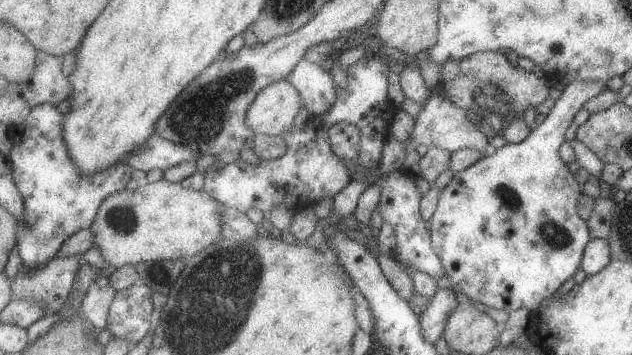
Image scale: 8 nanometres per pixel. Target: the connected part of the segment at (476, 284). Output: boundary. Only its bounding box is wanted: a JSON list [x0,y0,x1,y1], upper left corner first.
[430,80,607,313]

